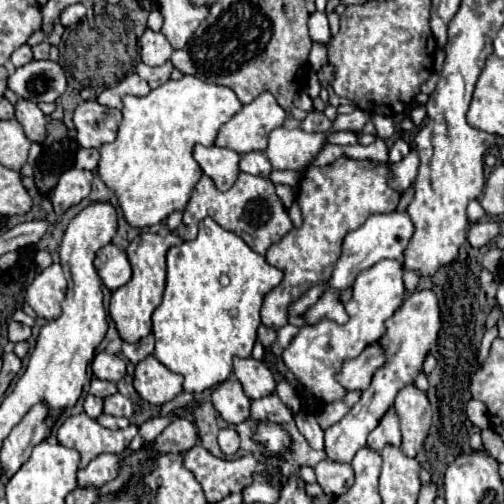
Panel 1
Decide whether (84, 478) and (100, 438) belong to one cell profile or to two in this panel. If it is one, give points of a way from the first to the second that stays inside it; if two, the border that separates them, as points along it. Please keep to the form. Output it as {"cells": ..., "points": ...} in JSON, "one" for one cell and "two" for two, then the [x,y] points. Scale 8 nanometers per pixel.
{"cells":"two","points":[[80,468],[87,467],[87,465],[93,459],[96,459],[99,455],[105,453],[122,454],[122,452],[125,452],[129,448]]}

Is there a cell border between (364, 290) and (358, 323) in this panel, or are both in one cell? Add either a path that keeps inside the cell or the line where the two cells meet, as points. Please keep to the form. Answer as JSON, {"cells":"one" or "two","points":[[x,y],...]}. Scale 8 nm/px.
{"cells":"one","points":[[360,318]]}

